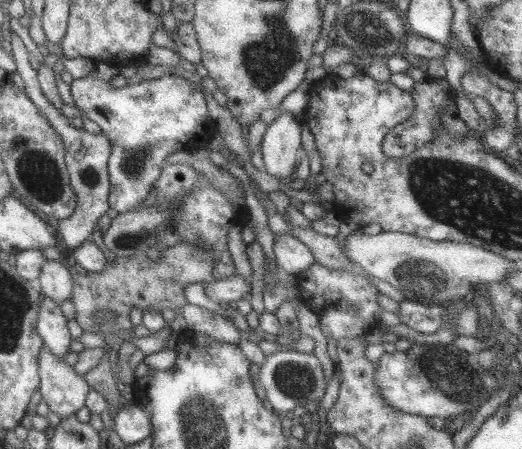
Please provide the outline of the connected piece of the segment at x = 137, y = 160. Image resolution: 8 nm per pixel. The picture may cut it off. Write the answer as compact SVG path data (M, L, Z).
M94 62L93 72L73 78L70 95L80 115L94 121L100 127L101 134L109 141L107 174L110 183L108 206L120 213L137 210L142 205L150 189L161 174L166 157L176 151L195 151L208 145L215 129L215 121L206 113L206 104L202 92L194 83L186 82L173 73L157 79L141 80L124 87L114 87L111 78L121 72L112 62Z

